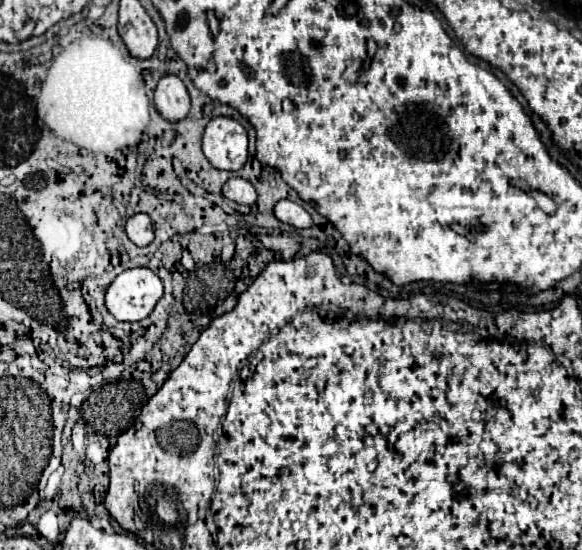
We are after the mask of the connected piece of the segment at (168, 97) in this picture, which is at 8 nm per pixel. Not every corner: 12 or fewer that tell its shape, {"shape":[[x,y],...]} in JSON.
{"shape":[[163,76],[155,108],[167,122],[187,116],[191,100],[177,76]]}

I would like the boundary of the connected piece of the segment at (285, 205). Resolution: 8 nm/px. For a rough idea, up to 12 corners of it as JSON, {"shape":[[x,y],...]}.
{"shape":[[279,200],[275,218],[293,228],[311,228],[313,220],[305,208]]}

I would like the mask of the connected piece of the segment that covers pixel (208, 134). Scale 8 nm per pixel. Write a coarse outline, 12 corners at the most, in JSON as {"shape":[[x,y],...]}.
{"shape":[[225,116],[203,134],[203,154],[217,170],[247,160],[245,128]]}

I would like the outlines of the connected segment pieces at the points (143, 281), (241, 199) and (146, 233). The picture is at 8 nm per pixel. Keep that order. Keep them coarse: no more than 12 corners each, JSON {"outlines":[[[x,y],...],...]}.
{"outlines":[[[149,268],[123,270],[105,306],[119,322],[149,316],[163,284]],[[229,178],[223,196],[237,204],[255,204],[257,192],[243,178]],[[147,214],[127,220],[125,232],[137,246],[153,242],[153,224]]]}

